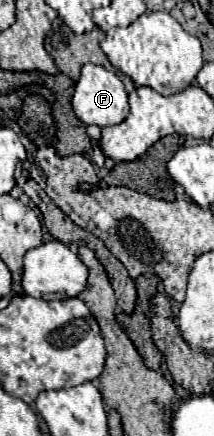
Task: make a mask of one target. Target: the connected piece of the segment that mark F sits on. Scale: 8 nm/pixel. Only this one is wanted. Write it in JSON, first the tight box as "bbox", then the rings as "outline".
{"bbox":[71,64,129,128],"outline":[[[85,64],[81,70],[81,78],[75,86],[75,94],[71,100],[71,106],[75,110],[75,116],[85,124],[97,124],[99,128],[119,124],[127,118],[129,114],[129,104],[127,104],[127,92],[123,88],[123,82],[115,76],[115,72],[105,70],[103,66],[97,64]]]}

